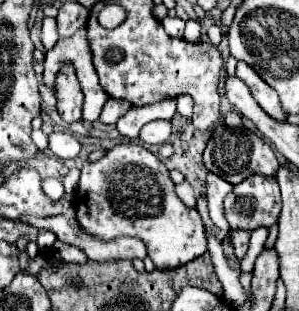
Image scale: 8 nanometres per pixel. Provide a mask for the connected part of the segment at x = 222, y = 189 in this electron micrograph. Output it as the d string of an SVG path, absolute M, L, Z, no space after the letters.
M209 172L207 174L207 184L205 184L205 192L207 192L207 200L209 200L209 216L213 220L213 224L221 230L229 230L227 218L223 214L223 200L227 198L227 194L233 190L233 186L229 182L225 182L223 178L219 178L217 174Z

